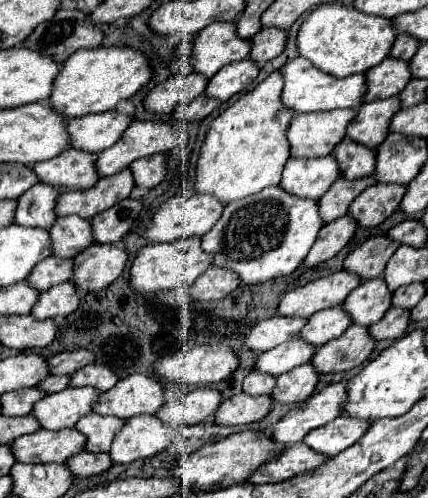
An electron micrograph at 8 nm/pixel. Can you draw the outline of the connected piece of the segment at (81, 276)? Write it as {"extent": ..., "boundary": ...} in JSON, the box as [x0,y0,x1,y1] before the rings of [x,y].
{"extent":[73,244,127,292],"boundary":[[[95,244],[73,260],[73,284],[79,292],[99,292],[123,274],[127,252],[119,244]]]}

